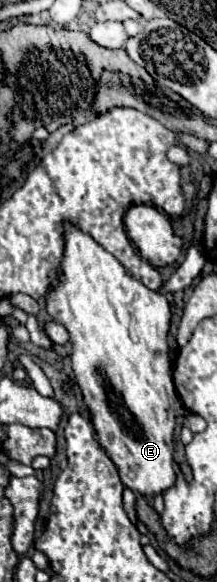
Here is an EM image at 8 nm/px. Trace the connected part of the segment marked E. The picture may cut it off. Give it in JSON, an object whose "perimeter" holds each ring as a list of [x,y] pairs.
{"perimeter":[[[65,224],[65,254],[61,262],[61,282],[47,292],[47,312],[53,320],[69,330],[73,346],[73,372],[83,394],[87,410],[93,414],[93,428],[101,448],[115,462],[121,482],[135,494],[153,500],[175,484],[173,470],[173,432],[175,414],[183,408],[171,378],[169,358],[169,302],[161,292],[149,290],[141,282],[129,278],[125,268],[103,250],[89,234]]]}

